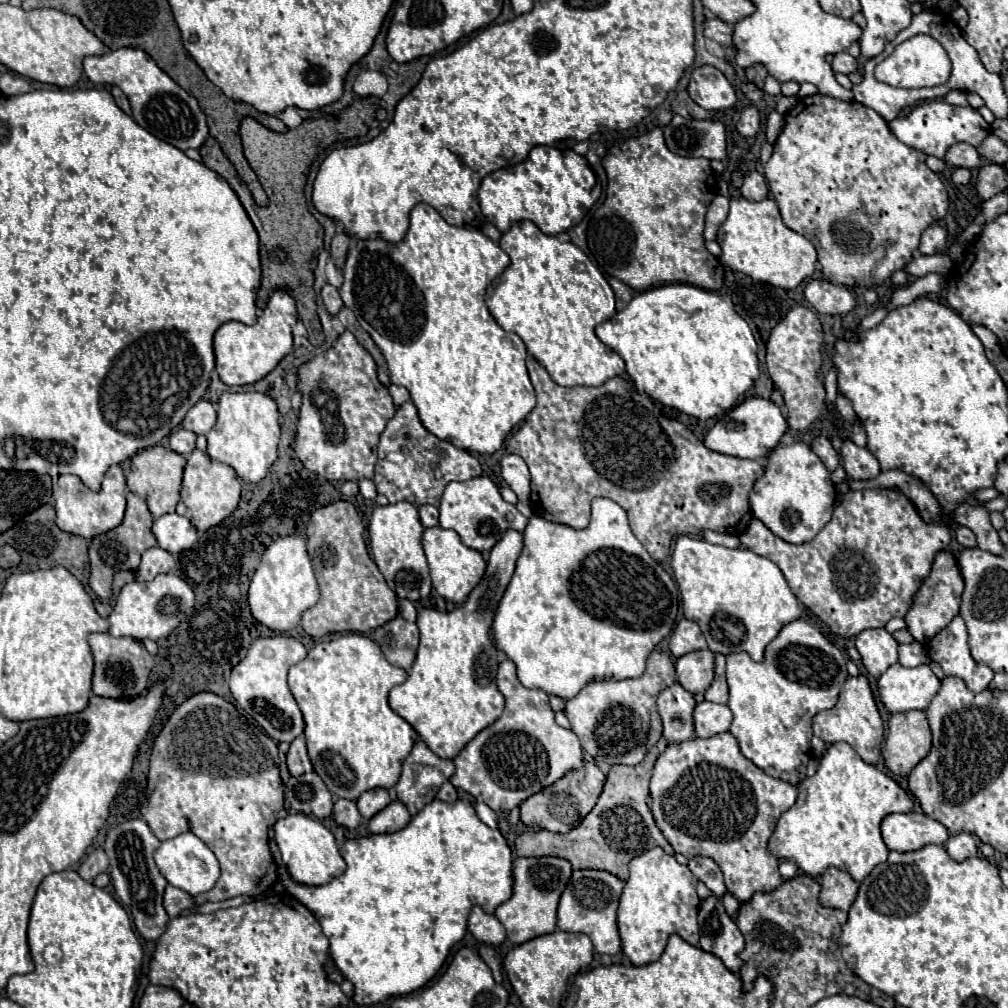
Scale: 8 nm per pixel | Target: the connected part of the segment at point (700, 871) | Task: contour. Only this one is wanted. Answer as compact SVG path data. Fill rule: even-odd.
M694 857L694 859L688 861L688 867L718 899L722 899L728 893L724 879L722 879L722 871L716 867L716 863L712 859Z

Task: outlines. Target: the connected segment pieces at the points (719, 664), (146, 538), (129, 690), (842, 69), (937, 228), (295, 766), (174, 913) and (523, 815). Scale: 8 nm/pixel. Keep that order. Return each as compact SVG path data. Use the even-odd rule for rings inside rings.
M716 655L716 669L714 669L714 681L710 685L710 689L704 693L706 701L712 703L726 703L728 701L728 683L726 683L726 657L724 655Z
M128 493L128 505L126 505L124 521L116 529L112 529L108 533L102 533L102 535L92 539L92 543L90 543L92 571L90 571L90 581L88 583L90 583L90 589L100 599L112 597L112 577L114 577L116 571L136 571L136 567L140 565L142 551L156 545L156 539L154 539L150 527L152 527L152 515L146 507L146 501L140 499L134 493Z
M92 633L88 637L90 649L94 653L94 677L92 677L92 693L108 699L136 699L146 695L148 679L154 667L154 657L146 651L146 647L134 637L112 637L110 633Z
M842 51L842 53L836 53L834 55L832 69L838 71L838 73L846 73L848 75L848 73L852 73L852 71L858 69L858 61L852 55L848 55L846 51Z
M932 225L922 233L922 241L918 251L922 255L934 255L934 253L942 253L948 247L948 231L942 225Z
M304 735L296 737L290 743L290 749L288 749L288 755L286 757L288 757L288 769L290 769L290 775L292 777L300 777L306 771L313 771L311 761L308 757Z
M172 885L166 887L166 893L164 893L164 909L170 917L178 917L184 909L192 909L196 907L196 903L192 901L192 897Z
M584 763L582 769L574 769L562 779L558 779L554 785L546 787L544 791L532 795L532 799L526 799L520 805L520 819L524 825L534 829L546 829L556 833L568 833L572 827L576 827L596 805L602 789L604 789L606 775L596 763Z

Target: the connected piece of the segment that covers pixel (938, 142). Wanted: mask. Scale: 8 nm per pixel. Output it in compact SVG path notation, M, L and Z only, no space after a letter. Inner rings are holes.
M926 101L926 103L918 105L918 107L914 107L910 115L898 117L898 119L890 121L888 125L890 125L892 133L902 143L906 143L908 147L916 147L918 151L924 151L924 153L940 157L940 159L944 159L946 151L954 143L964 141L964 143L970 143L970 145L978 147L982 143L982 139L990 135L990 125L982 119L978 109L954 107L954 105L944 103L944 101Z

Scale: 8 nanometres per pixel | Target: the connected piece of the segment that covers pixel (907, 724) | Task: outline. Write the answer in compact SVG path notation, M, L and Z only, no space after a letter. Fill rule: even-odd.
M906 711L896 713L888 721L888 737L884 745L886 767L900 777L906 777L930 751L930 727L926 713Z

